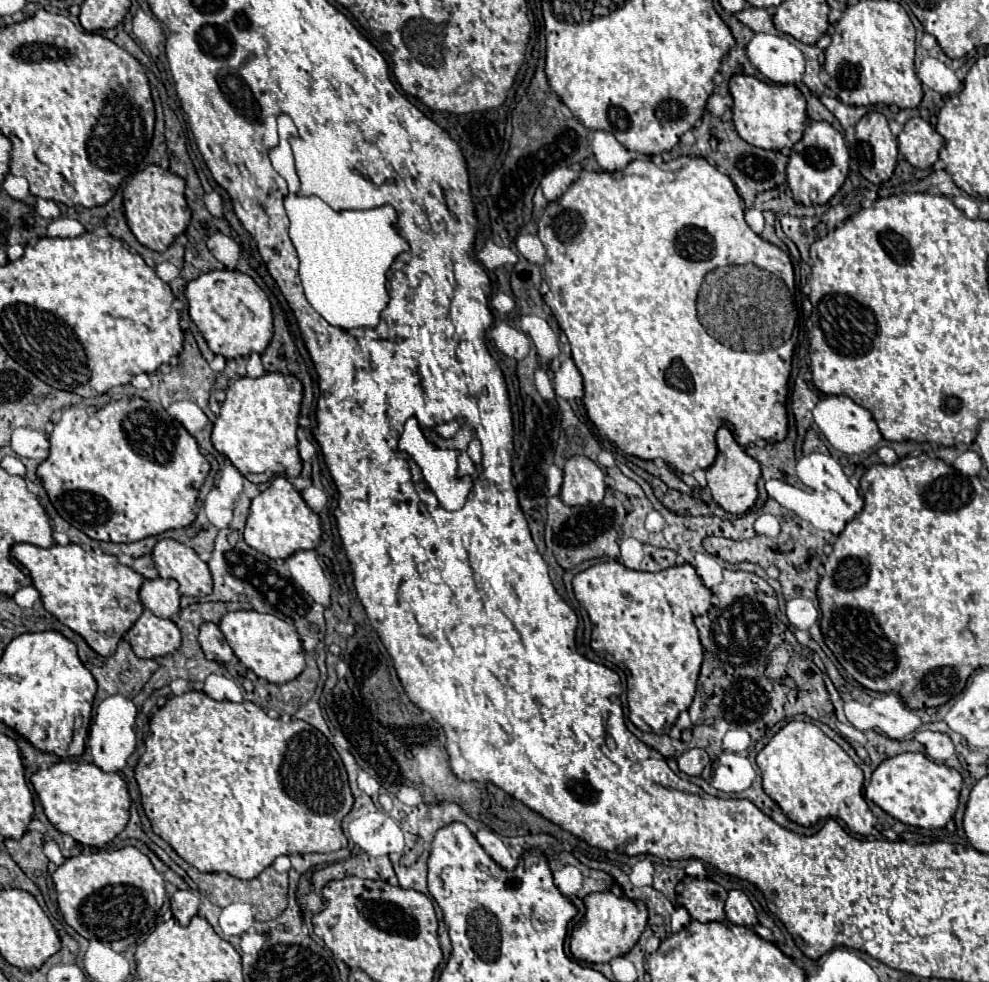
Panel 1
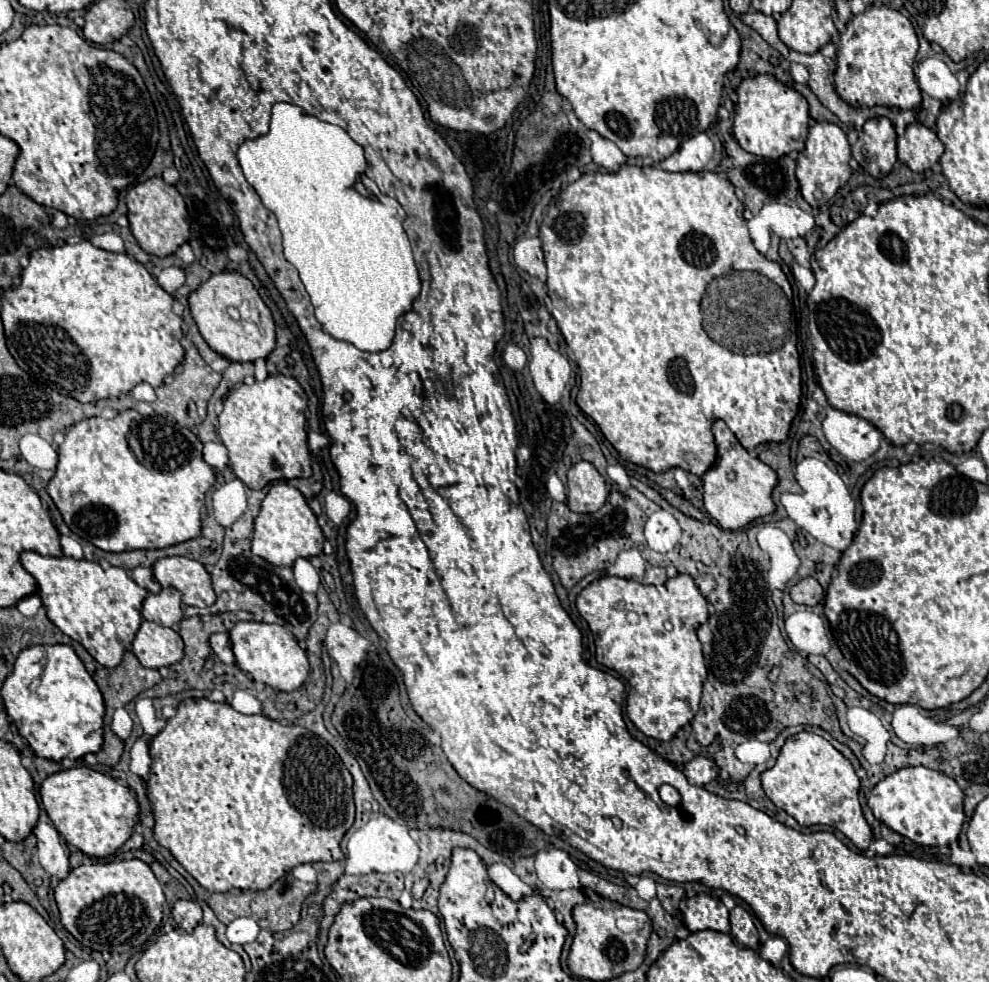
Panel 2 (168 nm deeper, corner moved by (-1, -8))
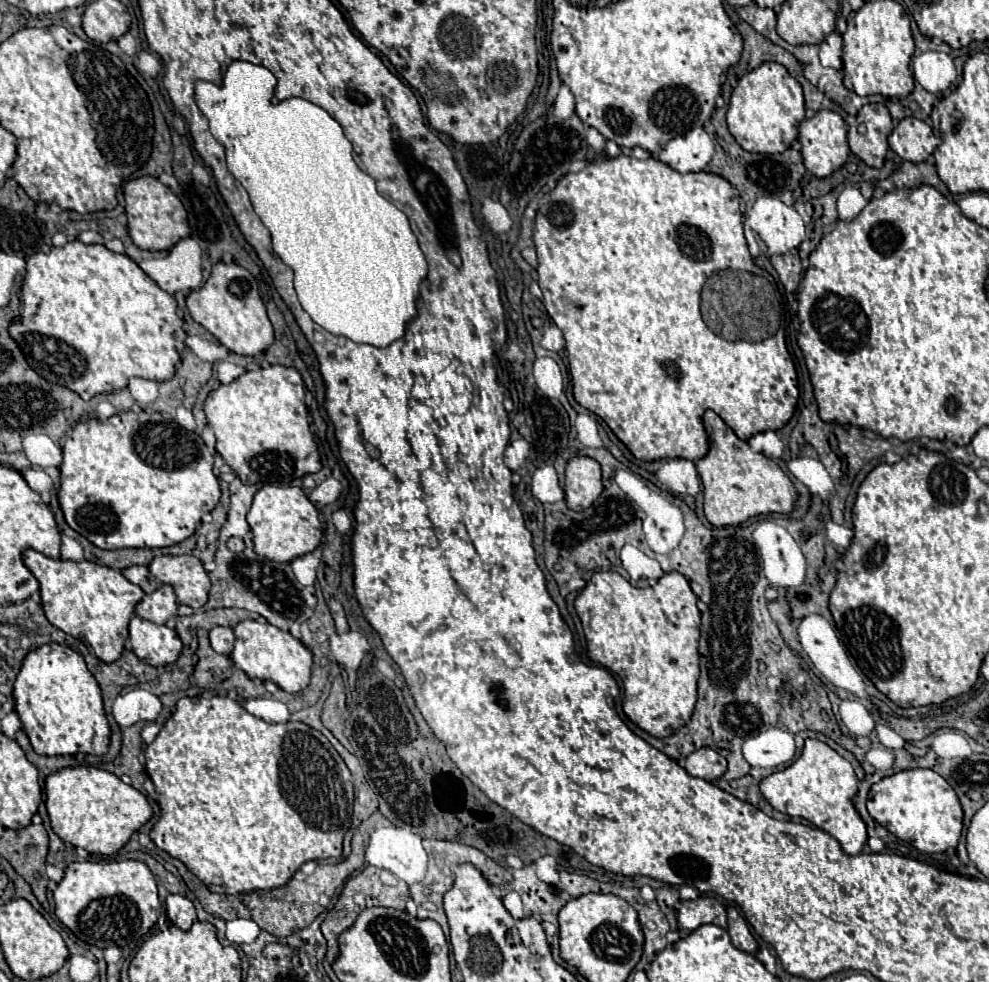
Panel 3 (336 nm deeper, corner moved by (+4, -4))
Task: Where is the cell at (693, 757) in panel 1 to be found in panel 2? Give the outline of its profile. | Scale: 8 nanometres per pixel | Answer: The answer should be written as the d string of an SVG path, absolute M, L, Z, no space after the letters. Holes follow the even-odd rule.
M695 757L683 767L683 773L691 785L707 785L717 777L717 767L707 757Z

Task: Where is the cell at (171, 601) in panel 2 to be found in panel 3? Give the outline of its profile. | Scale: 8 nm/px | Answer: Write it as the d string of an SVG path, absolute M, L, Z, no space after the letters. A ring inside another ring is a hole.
M162 585L150 595L144 595L142 601L136 605L136 615L148 621L156 621L158 625L168 623L178 613L178 601L174 589L170 585Z

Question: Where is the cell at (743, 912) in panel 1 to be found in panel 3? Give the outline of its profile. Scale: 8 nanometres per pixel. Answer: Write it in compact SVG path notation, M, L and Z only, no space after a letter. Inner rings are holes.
M728 907L728 935L730 935L732 945L734 945L736 949L746 951L746 953L752 953L752 955L756 953L758 943L756 943L756 939L752 937L746 919L744 919L734 907Z

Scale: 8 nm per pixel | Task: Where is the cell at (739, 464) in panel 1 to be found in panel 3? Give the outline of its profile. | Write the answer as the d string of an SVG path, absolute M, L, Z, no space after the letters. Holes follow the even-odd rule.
M714 411L704 413L704 425L708 431L710 451L706 453L706 457L696 461L696 469L704 485L706 519L714 527L724 527L740 525L742 521L756 515L768 513L790 515L794 511L798 491L794 489L788 475L764 453L752 451L748 441L738 439L736 433Z

